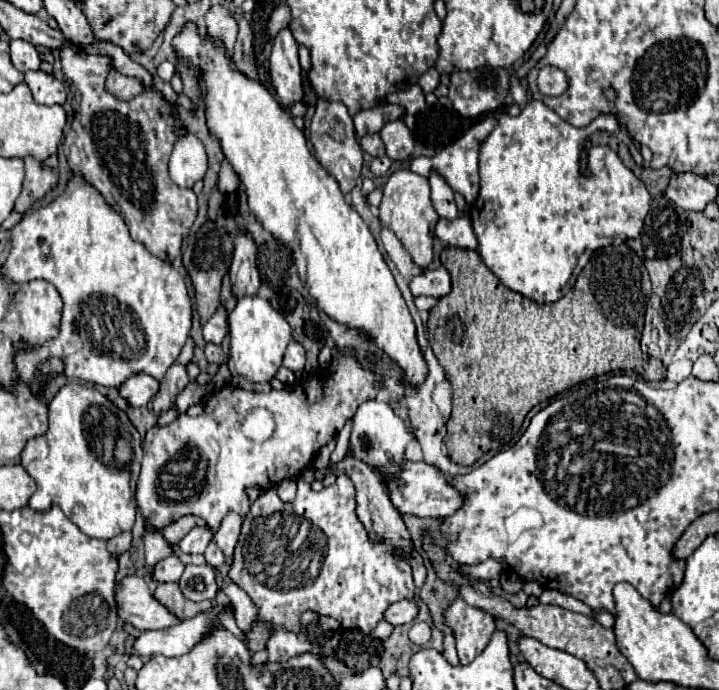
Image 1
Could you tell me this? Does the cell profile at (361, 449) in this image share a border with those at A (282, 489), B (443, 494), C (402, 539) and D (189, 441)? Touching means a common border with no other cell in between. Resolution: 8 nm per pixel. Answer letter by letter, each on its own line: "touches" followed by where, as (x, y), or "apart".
A: apart
B: touches (396, 472)
C: touches (366, 463)
D: touches (360, 404)

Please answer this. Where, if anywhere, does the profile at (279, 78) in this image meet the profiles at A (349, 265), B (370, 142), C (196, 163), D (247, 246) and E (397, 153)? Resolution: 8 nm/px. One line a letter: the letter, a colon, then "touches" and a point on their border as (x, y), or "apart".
A: touches (278, 102)
B: apart
C: apart
D: apart
E: apart

